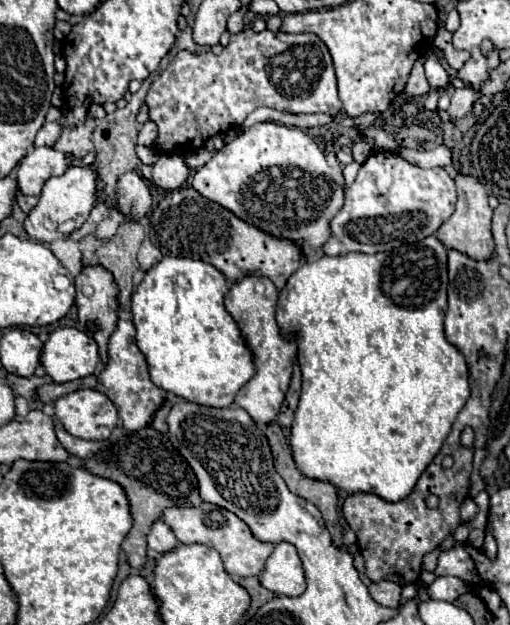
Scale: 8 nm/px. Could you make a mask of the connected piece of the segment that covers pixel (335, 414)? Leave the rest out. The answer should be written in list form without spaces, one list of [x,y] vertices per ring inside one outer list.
[[[428,236],[416,244],[404,244],[394,254],[364,254],[364,252],[348,252],[346,256],[320,256],[318,260],[306,260],[300,268],[288,278],[286,286],[280,290],[278,306],[276,306],[276,322],[282,332],[294,332],[298,340],[298,364],[302,370],[302,394],[298,402],[298,410],[292,422],[290,446],[294,460],[300,472],[308,478],[332,482],[334,486],[354,494],[354,492],[372,492],[388,502],[398,502],[406,498],[416,486],[420,474],[432,462],[432,458],[440,452],[450,428],[470,398],[468,386],[468,368],[460,350],[450,344],[444,336],[444,310],[446,310],[446,286],[448,286],[448,270],[446,270],[446,248],[436,236]]]

